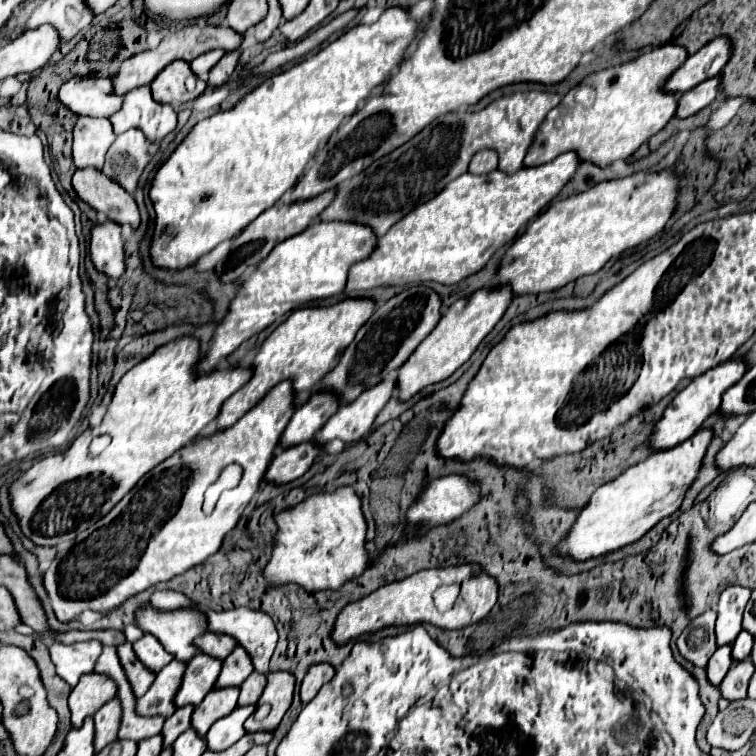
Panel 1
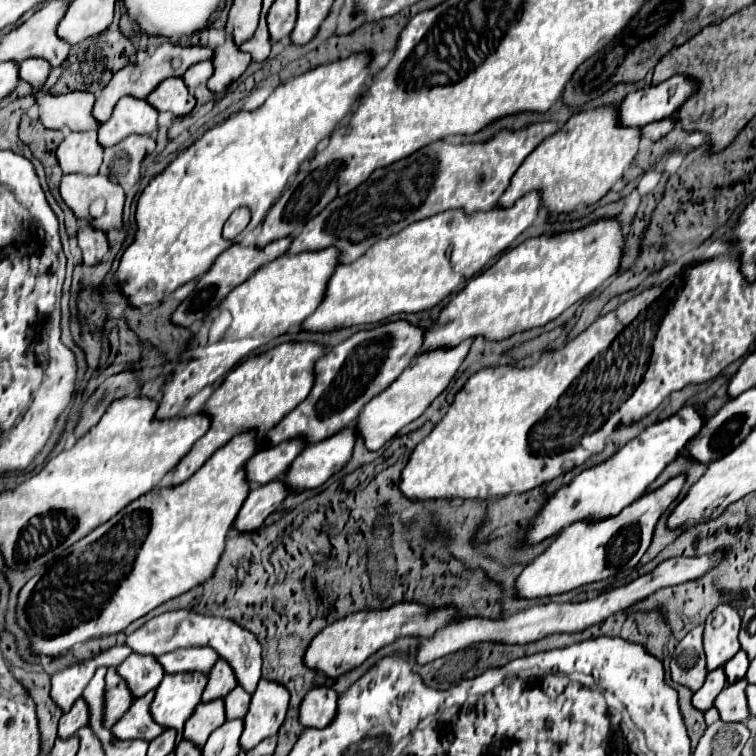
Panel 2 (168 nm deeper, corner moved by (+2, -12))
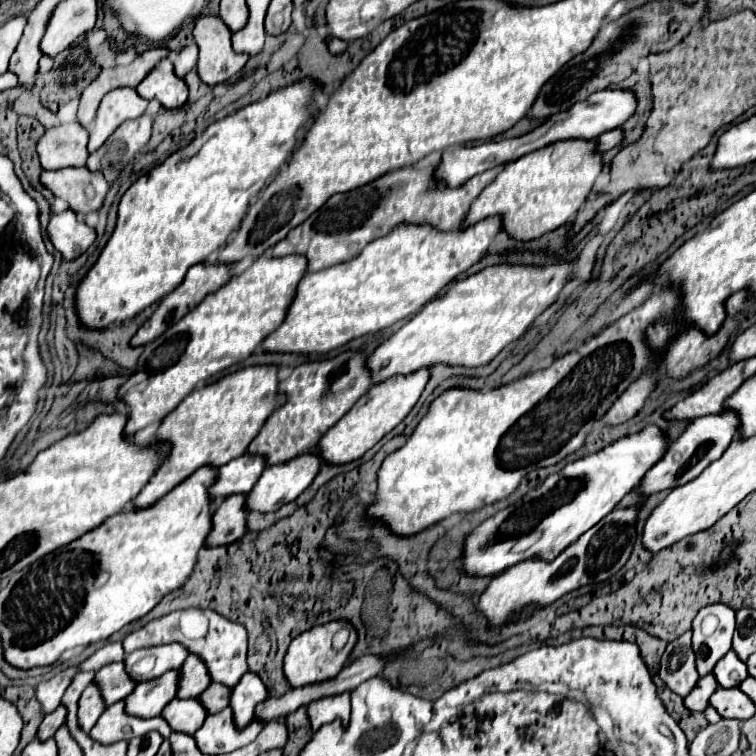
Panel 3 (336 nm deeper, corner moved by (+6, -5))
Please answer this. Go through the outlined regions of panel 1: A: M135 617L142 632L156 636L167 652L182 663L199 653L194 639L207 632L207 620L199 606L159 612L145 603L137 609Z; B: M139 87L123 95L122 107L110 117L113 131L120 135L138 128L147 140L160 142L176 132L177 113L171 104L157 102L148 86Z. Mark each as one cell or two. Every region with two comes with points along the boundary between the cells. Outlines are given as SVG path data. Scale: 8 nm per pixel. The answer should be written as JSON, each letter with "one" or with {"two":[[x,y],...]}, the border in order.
{"A":"one","B":"one"}

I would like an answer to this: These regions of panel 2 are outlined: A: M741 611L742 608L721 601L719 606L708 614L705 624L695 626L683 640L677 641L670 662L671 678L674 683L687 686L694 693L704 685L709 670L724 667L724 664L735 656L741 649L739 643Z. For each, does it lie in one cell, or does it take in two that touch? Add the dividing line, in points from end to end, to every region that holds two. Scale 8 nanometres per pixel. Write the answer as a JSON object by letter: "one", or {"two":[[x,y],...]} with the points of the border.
{"A":{"two":[[705,624],[703,647],[706,669],[708,671]]}}

